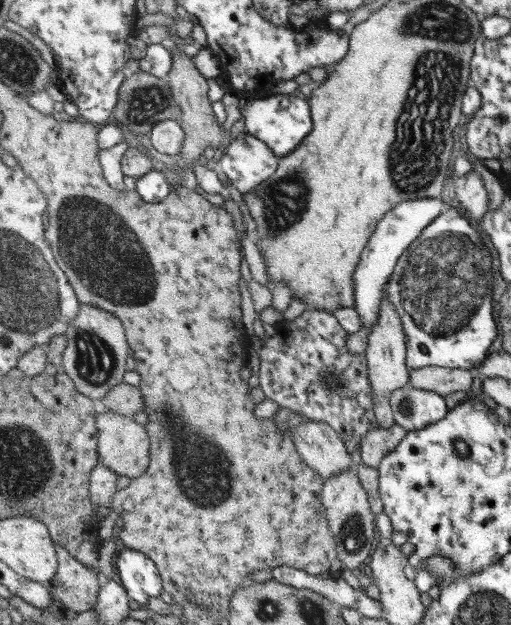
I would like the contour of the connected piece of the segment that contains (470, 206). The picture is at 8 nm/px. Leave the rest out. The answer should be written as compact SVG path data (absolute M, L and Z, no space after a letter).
M476 172L454 179L456 205L460 206L466 215L480 222L489 211L489 194Z

